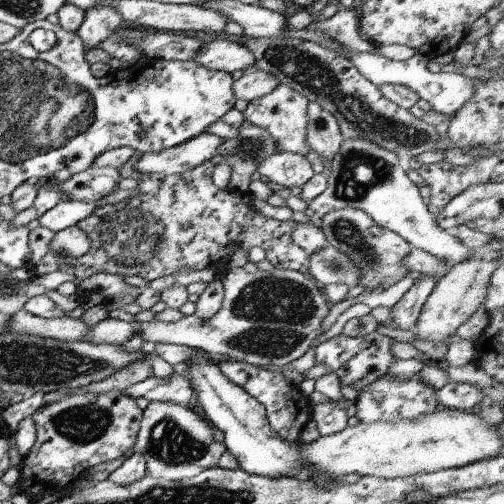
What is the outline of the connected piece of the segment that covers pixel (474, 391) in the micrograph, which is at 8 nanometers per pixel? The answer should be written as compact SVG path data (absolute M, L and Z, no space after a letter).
M449 382L441 389L435 389L435 404L437 408L453 408L454 410L475 410L476 405L484 398L479 388L471 384Z

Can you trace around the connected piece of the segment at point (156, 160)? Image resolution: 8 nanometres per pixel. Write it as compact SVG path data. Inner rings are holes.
M201 133L173 148L141 154L133 168L139 174L173 175L187 172L187 170L211 160L216 155L217 148L221 146L221 142L222 139L219 136Z

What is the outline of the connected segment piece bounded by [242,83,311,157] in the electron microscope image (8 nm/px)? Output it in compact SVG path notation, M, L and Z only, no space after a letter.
M278 83L269 94L251 100L247 104L247 108L243 110L242 116L249 124L265 128L269 132L269 136L275 140L280 150L305 157L311 151L311 148L305 144L305 134L307 134L309 124L307 106L308 101L303 94L293 92L291 86Z

